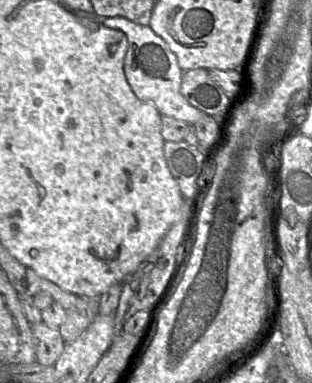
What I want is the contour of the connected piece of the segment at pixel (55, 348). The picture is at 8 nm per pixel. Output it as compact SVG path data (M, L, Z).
M43 322L31 325L36 361L44 366L53 366L63 352L65 342L59 328L50 328Z

